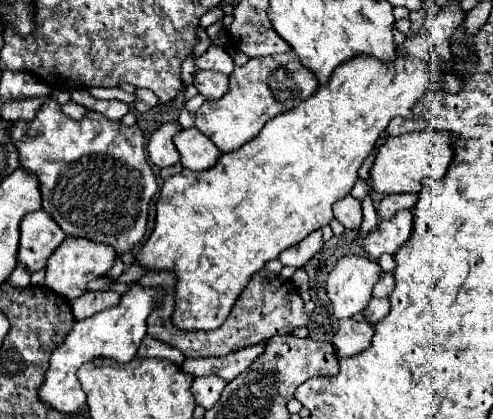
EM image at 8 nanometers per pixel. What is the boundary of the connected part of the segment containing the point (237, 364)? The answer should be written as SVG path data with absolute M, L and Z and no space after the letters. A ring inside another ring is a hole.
M265 343L239 349L225 357L207 357L207 359L185 359L183 371L201 377L201 375L219 375L225 381L233 381L239 373L243 373L261 353L265 351Z

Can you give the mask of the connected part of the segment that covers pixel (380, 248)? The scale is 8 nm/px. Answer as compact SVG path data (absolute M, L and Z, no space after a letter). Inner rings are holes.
M409 209L397 213L391 219L383 219L367 237L365 253L371 259L379 259L381 253L395 253L413 232L413 213Z

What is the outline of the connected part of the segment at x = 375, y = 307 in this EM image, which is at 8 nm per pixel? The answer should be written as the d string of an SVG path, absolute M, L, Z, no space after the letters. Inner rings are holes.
M387 297L385 299L371 299L369 301L369 305L367 305L367 309L363 311L363 317L369 321L369 323L379 323L385 315L389 313L389 301L387 301Z

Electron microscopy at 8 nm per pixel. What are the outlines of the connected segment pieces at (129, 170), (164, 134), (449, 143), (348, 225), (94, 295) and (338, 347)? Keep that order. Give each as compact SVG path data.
M47 99L33 123L17 121L13 125L11 137L19 149L21 165L39 177L43 209L59 223L65 235L107 243L117 255L133 251L141 243L147 227L149 201L157 193L157 179L145 159L145 141L139 127L121 127L119 121L109 121L97 111L89 111L83 121L73 121L61 111L55 99Z
M169 121L163 123L149 139L147 151L149 151L149 159L157 165L157 167L169 167L179 163L179 151L173 145L173 137L181 131L179 121Z
M417 131L403 135L389 135L385 145L379 147L375 165L371 169L371 185L377 193L419 193L423 179L441 179L453 159L453 137L445 131Z
M351 195L343 197L341 201L337 201L333 205L333 215L335 215L337 221L343 223L345 229L359 229L361 221L363 221L361 203L357 199L353 199Z
M109 289L109 291L87 291L79 299L71 301L71 309L73 309L75 319L81 321L85 317L91 317L95 311L117 305L119 299L121 299L121 295L113 289Z
M345 319L339 321L339 329L333 337L333 347L339 359L353 357L365 351L371 345L371 339L373 339L373 327L369 323Z

